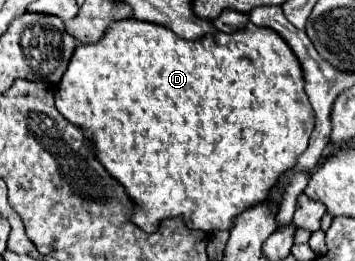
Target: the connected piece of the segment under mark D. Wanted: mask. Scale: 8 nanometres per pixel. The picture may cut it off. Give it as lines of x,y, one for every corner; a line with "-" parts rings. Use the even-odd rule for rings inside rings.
137,18
115,20
111,22
111,26
107,28
107,32
101,36
99,42
79,44
75,48
69,68
63,74
61,82
57,84
55,106
71,124
77,124
85,130
85,134
91,138
95,146
97,158
103,162
109,174
125,186
127,194
131,194
131,200
137,202
133,222
139,222
141,230
145,232
155,232
163,218
175,218
175,216
183,216
183,222
187,222
187,226
199,228
203,232
229,230
233,226
231,224
233,218
237,218
247,208
253,208
267,200
267,190
275,184
275,178
279,178
283,170
295,166
295,158
307,148
311,132
315,130
315,114
305,94
305,78
299,58
295,56
295,52
283,40
281,34
277,34
271,28
257,28
251,22
243,30
237,30
233,34
213,32
199,40
183,40
161,24
143,22

